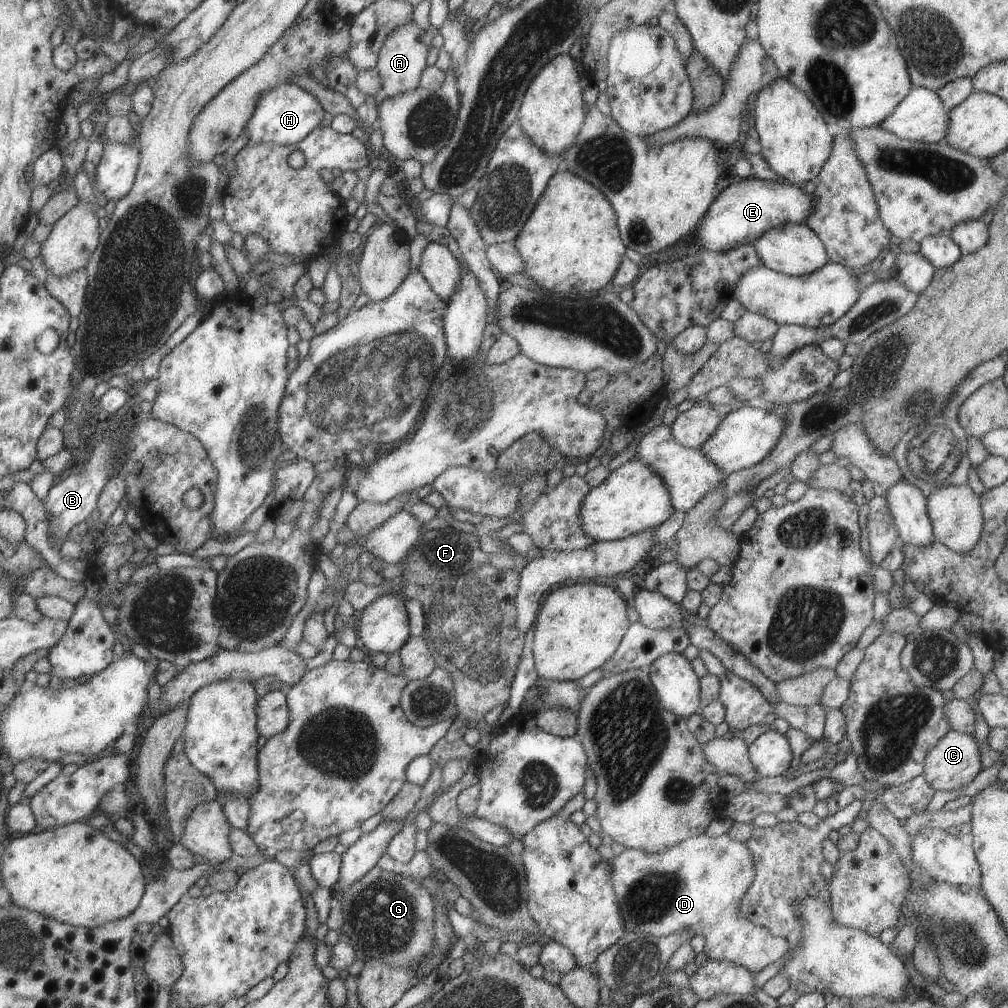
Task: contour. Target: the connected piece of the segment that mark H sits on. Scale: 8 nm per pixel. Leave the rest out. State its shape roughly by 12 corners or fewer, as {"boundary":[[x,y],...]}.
{"boundary":[[283,82],[257,97],[243,132],[249,145],[292,145],[326,112]]}

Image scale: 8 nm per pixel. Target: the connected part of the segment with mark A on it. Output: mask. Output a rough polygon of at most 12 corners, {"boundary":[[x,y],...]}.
{"boundary":[[393,27],[375,69],[385,97],[418,86],[426,67],[423,30]]}

